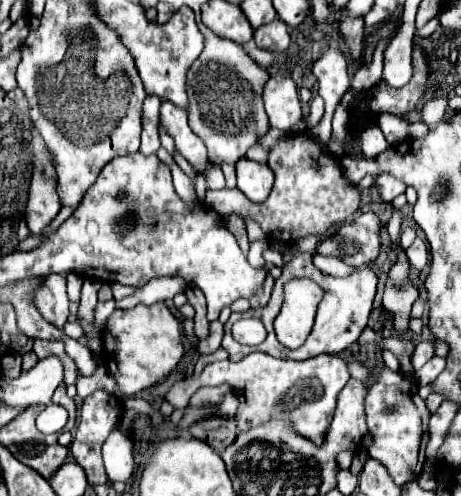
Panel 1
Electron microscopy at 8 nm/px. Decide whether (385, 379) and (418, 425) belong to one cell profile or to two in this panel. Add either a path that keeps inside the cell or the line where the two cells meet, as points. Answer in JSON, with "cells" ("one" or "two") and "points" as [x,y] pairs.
{"cells":"one","points":[[397,383],[399,397]]}

